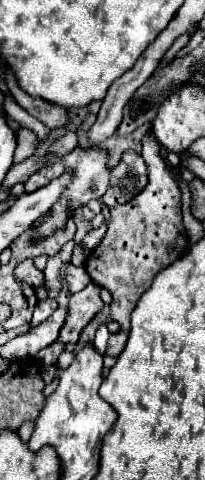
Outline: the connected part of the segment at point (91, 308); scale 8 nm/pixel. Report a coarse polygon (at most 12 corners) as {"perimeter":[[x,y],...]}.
{"perimeter":[[89,283],[69,299],[59,343],[77,343],[103,309],[99,287]]}

